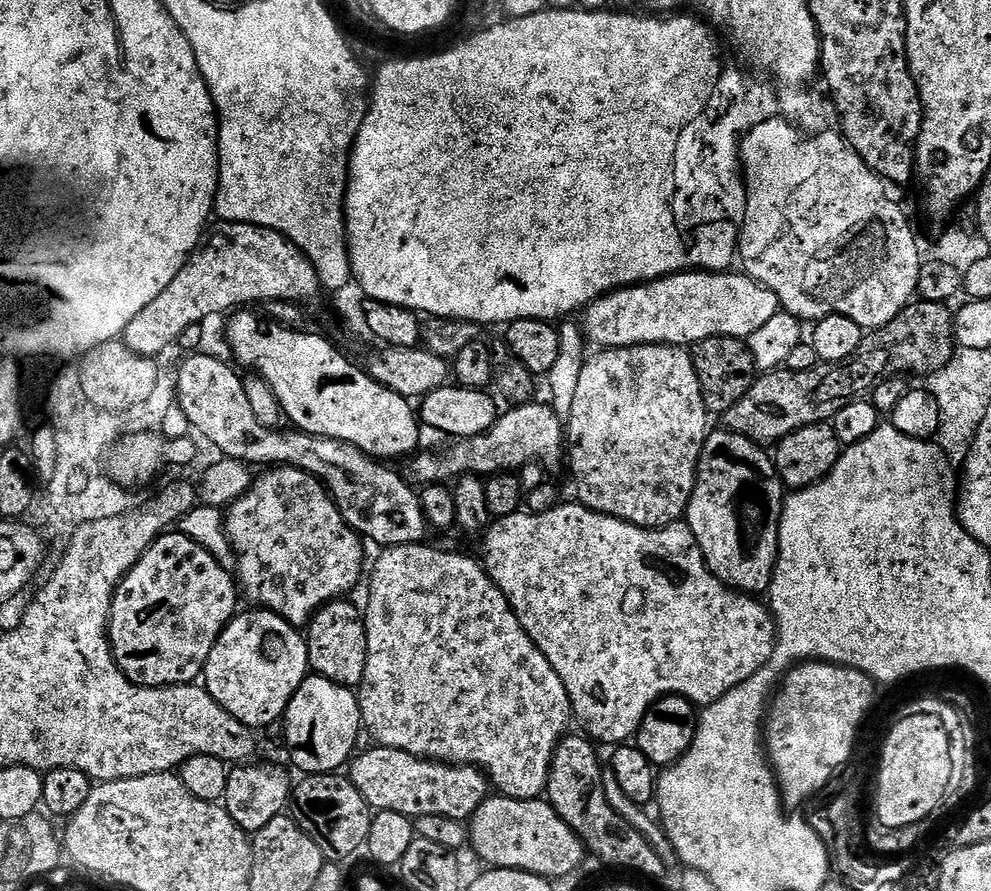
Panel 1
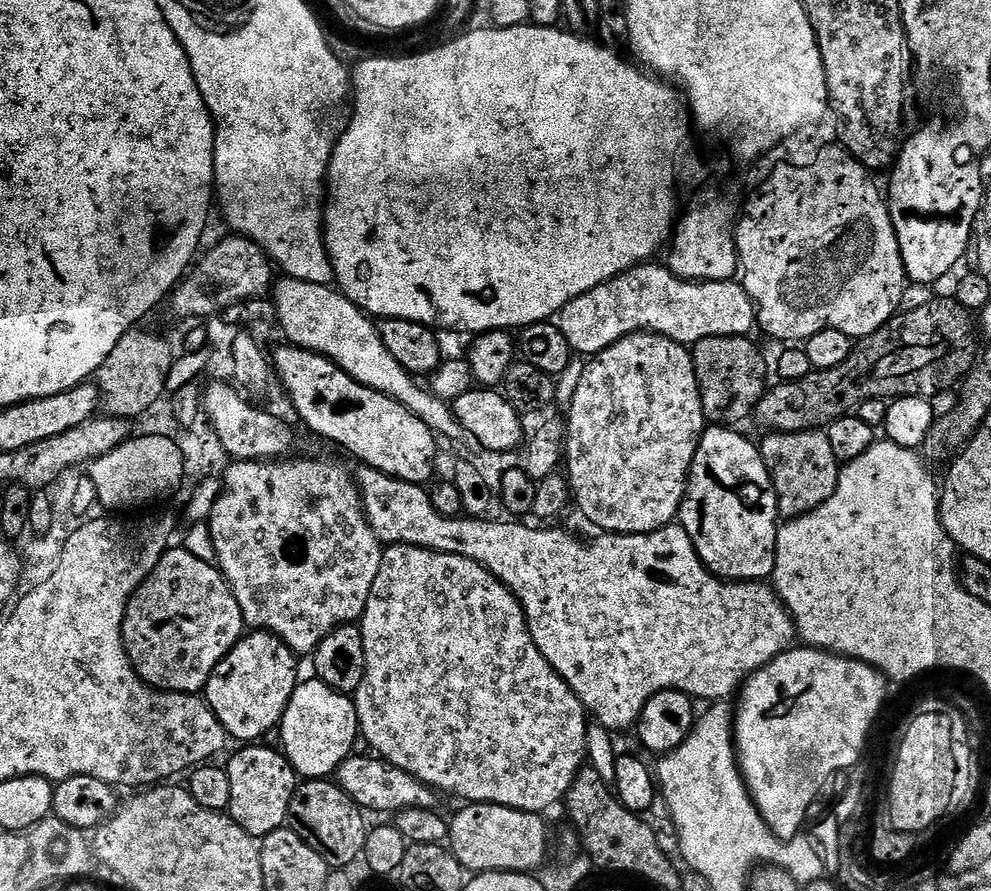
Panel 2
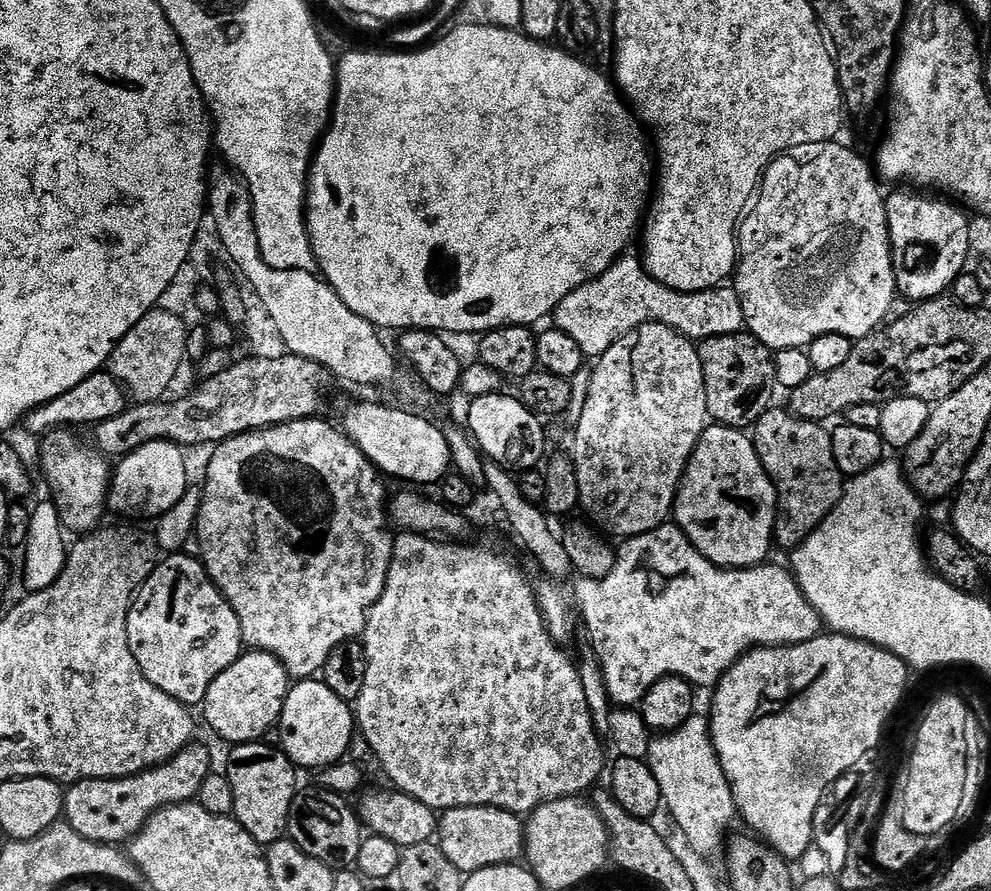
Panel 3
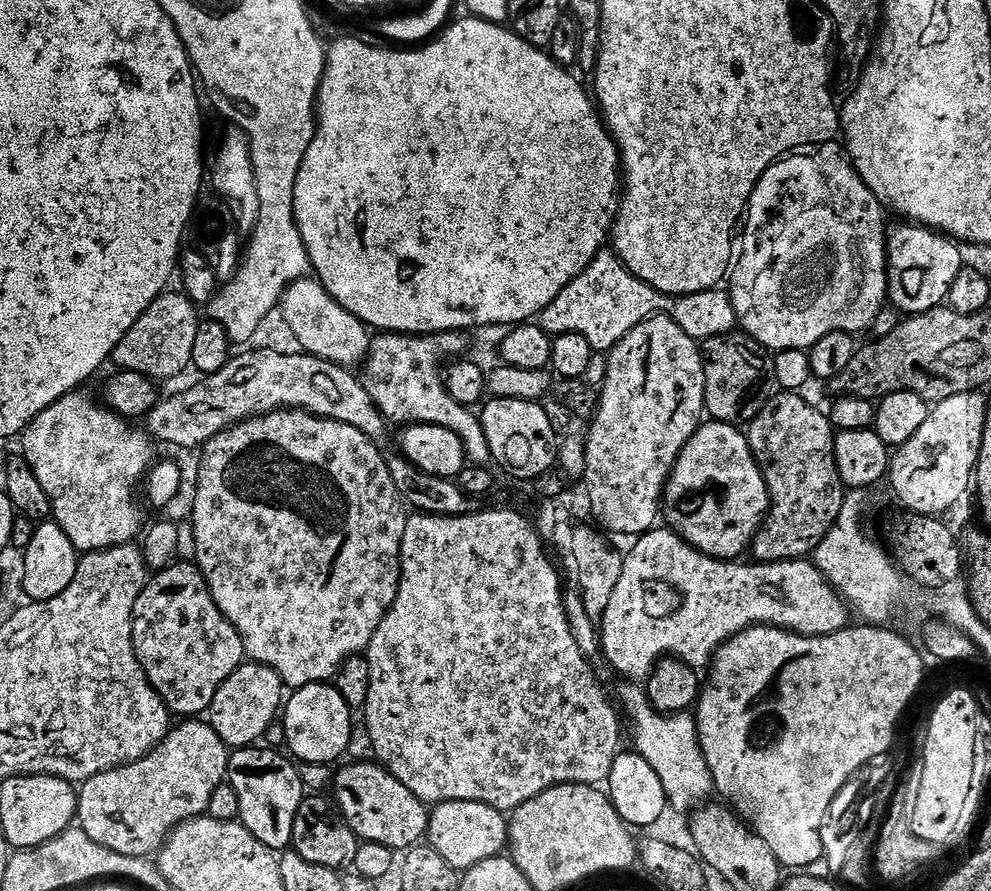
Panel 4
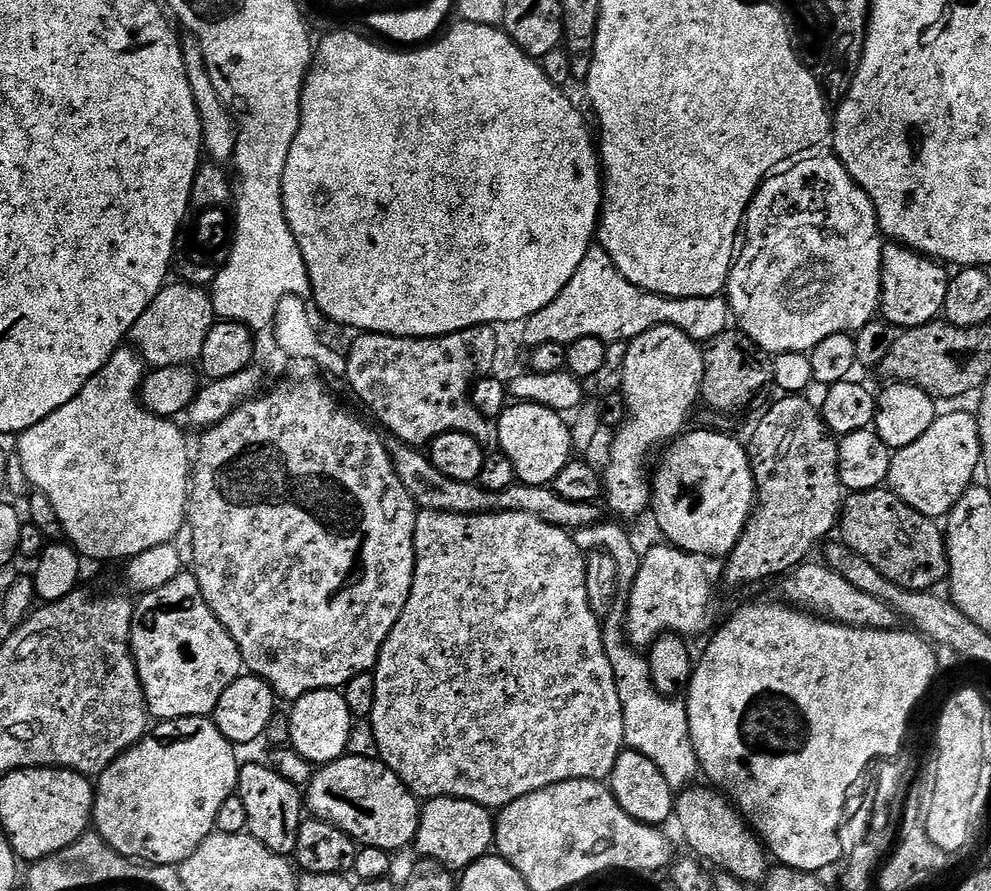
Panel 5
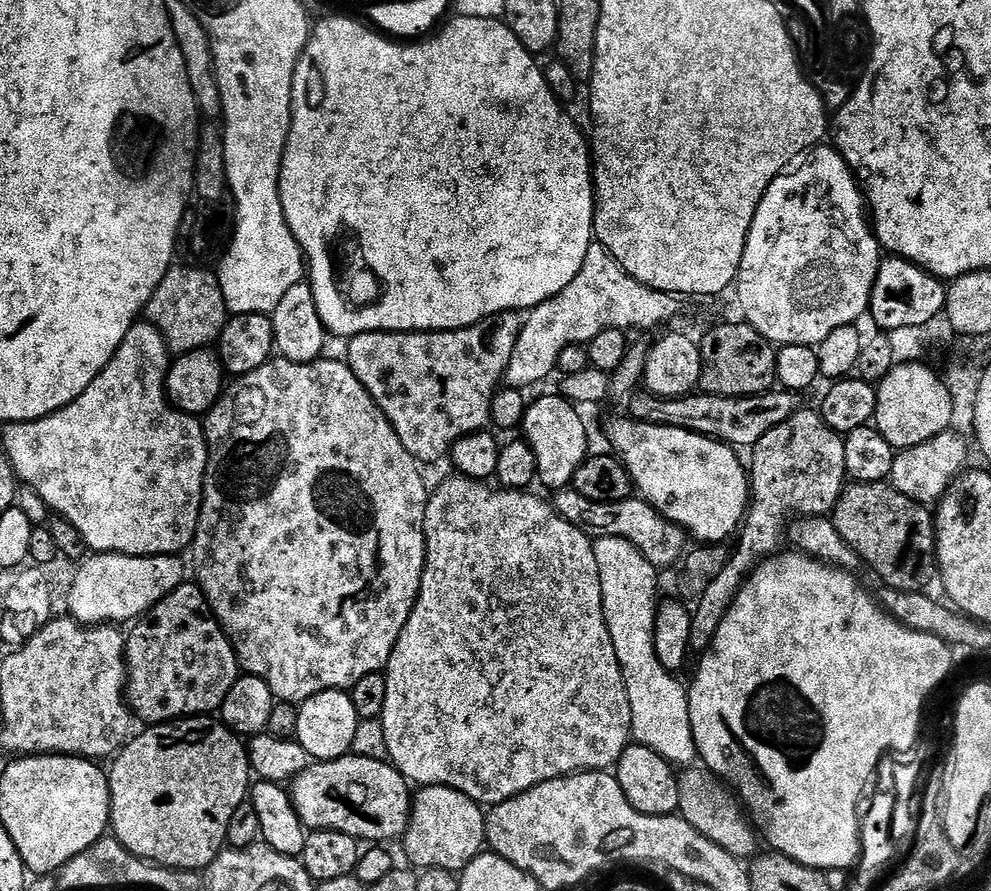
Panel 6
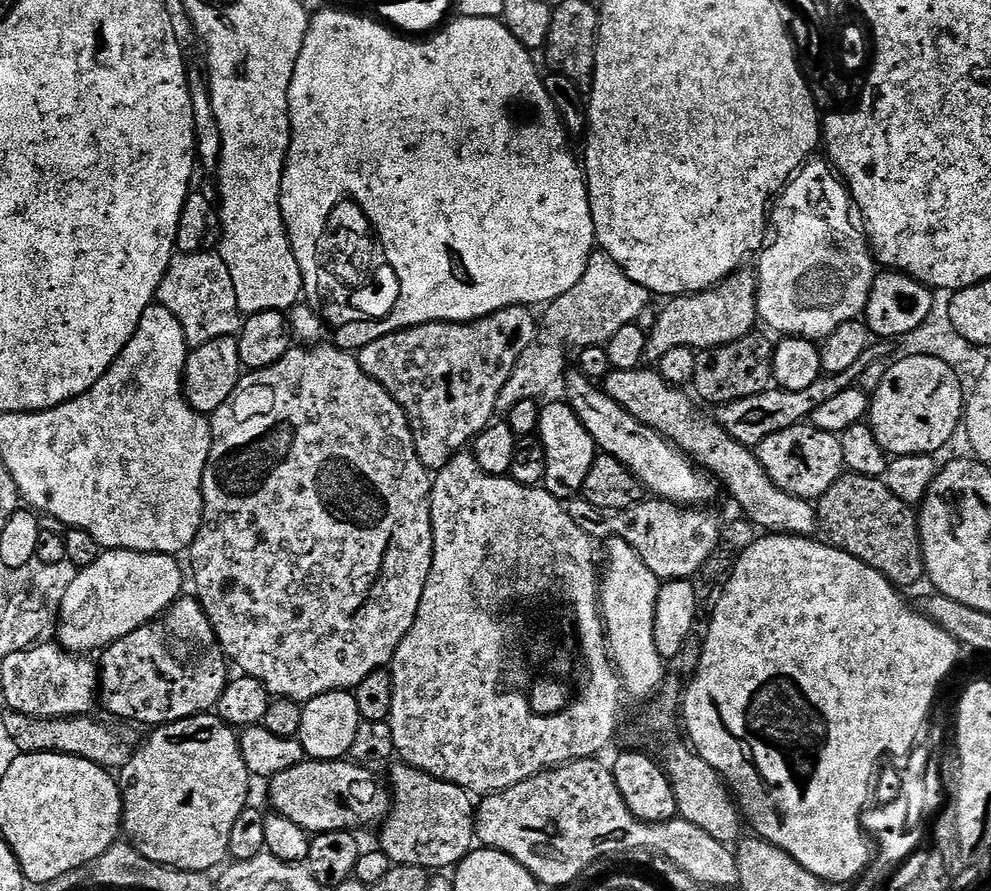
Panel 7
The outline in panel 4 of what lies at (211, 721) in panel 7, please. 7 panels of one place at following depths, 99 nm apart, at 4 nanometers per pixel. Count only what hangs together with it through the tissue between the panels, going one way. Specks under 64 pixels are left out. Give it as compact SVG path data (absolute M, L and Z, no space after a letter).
M188 718L177 724L180 725L178 725L177 728L175 725L175 727L169 731L168 735L164 737L164 741L162 741L153 752L146 754L138 762L123 764L121 768L112 768L109 772L99 772L79 785L76 798L76 820L78 821L78 827L86 834L90 834L90 838L94 838L94 842L98 842L98 846L102 846L106 850L114 850L118 854L126 854L127 856L155 857L167 842L168 835L171 834L178 825L184 824L187 820L194 820L205 815L205 813L213 807L211 798L214 792L228 779L228 758L230 749L228 745L222 742L222 738L218 738L218 734L212 728L212 725L205 722L203 719Z

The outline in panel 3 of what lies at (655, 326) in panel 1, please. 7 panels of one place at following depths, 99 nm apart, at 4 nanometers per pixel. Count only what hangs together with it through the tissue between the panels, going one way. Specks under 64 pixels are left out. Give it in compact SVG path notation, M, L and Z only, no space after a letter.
M625 254L598 278L578 286L556 308L555 327L580 344L585 357L598 358L614 342L643 324L670 325L693 342L741 331L745 327L740 295L735 287L707 288L705 292L679 292L658 283L649 274L639 255Z

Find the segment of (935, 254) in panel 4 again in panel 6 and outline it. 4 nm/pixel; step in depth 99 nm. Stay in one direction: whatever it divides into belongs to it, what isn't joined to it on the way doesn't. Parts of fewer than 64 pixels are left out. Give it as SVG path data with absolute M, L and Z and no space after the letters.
M884 258L872 287L870 317L885 333L907 327L924 326L946 308L946 288L931 272L899 258Z

